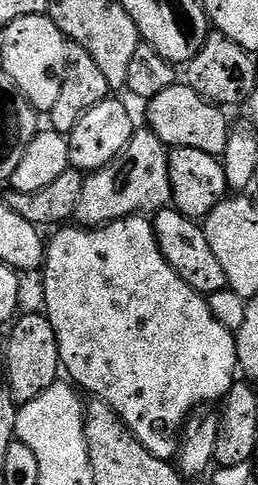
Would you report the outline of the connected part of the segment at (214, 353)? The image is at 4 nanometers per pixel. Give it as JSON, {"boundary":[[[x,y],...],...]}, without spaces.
{"boundary":[[[147,216],[123,217],[112,221],[109,225],[99,225],[96,229],[87,227],[60,227],[46,245],[42,274],[44,273],[44,305],[48,322],[54,327],[54,335],[60,352],[60,364],[63,372],[68,373],[67,380],[77,390],[91,395],[95,400],[108,402],[109,407],[126,423],[126,427],[158,459],[171,462],[180,452],[182,430],[188,418],[201,408],[203,401],[223,402],[232,385],[238,381],[238,366],[236,363],[236,335],[231,333],[210,312],[205,294],[197,289],[191,289],[187,283],[166,263],[162,251],[158,247],[158,239],[152,230],[152,222]]]}

